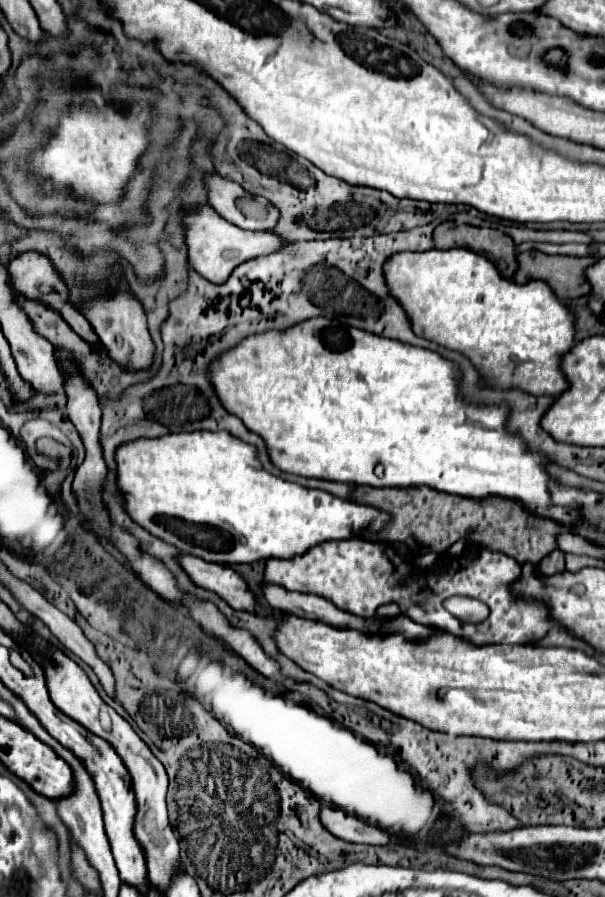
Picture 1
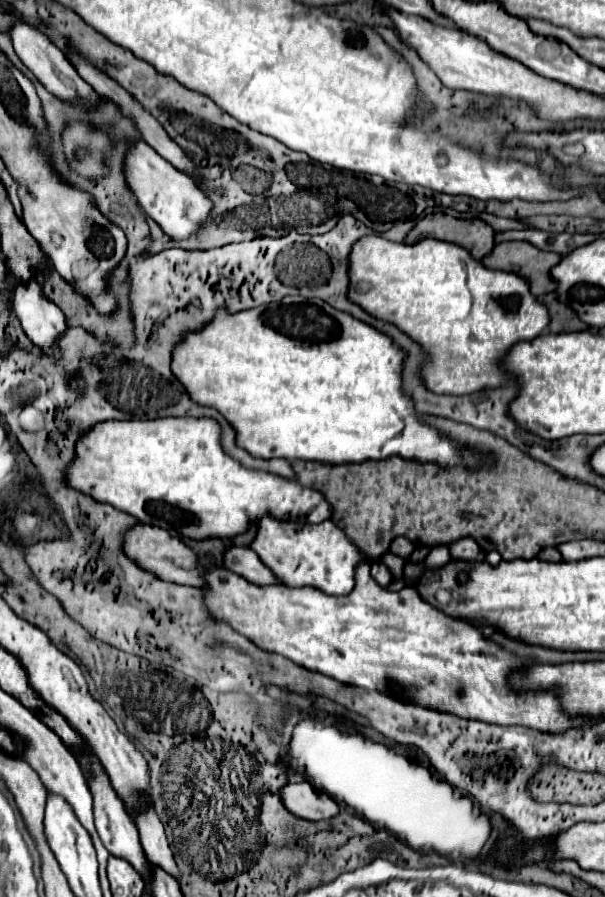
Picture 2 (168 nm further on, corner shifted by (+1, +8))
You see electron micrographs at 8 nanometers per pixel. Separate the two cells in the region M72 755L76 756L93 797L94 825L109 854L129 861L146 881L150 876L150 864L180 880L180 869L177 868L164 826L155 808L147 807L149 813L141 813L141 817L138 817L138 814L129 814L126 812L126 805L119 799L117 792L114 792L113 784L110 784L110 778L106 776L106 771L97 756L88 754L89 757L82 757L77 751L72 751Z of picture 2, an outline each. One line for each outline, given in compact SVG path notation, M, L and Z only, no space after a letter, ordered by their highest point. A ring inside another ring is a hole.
M72 751L72 755L76 756L88 784L89 792L93 797L94 825L105 849L109 851L110 855L129 861L134 869L147 881L150 876L150 862L148 862L147 856L140 845L139 832L133 821L133 815L126 812L126 805L119 799L117 792L114 792L113 784L110 784L110 778L106 776L106 771L102 768L97 756L88 754L89 757L82 757L77 751Z
M147 807L149 813L133 815L133 821L139 832L139 842L148 862L161 868L172 877L180 880L180 869L173 857L173 852L169 846L164 826L159 820L155 808Z

